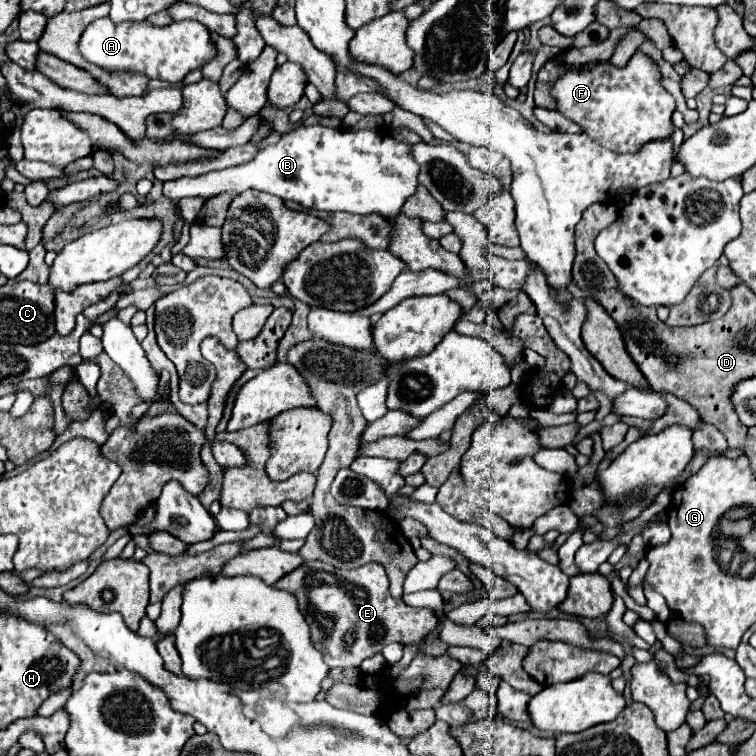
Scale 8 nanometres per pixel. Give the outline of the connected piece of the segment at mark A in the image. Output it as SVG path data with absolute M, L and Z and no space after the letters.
M104 17L86 27L80 39L80 53L108 71L140 71L150 79L174 85L192 69L208 63L216 55L216 47L210 43L208 29L198 21L174 21L166 27L158 27L148 21L114 23L110 17Z

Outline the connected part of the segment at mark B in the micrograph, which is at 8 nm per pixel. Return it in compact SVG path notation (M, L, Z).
M298 125L288 133L282 133L280 141L274 145L262 147L254 159L250 159L244 165L212 171L200 177L182 177L176 181L164 183L164 197L172 201L180 201L184 197L204 197L212 199L222 193L240 195L248 189L264 191L270 195L276 195L280 199L290 199L300 203L306 209L320 209L320 211L346 211L356 215L382 215L386 219L392 219L400 215L402 205L416 193L418 189L418 173L420 165L412 157L412 145L396 141L386 131L348 131L348 129L330 129L324 125Z

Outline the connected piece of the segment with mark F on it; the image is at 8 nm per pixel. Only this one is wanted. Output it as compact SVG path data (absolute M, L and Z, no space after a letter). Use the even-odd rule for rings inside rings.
M634 53L630 63L624 69L618 69L614 65L606 63L592 63L584 65L582 69L568 71L556 85L552 87L552 95L558 101L558 111L578 123L586 135L590 135L594 141L598 141L602 147L616 151L616 153L636 153L640 151L646 143L658 141L658 139L668 139L674 133L672 125L672 113L676 109L674 97L660 85L660 71L656 65L642 53Z

